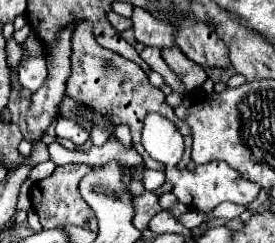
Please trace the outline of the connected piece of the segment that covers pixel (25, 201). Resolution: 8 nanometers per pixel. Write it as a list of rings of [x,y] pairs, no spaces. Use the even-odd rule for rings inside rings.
[[[30,178],[26,179],[20,189],[17,209],[29,209],[32,207],[31,198],[30,198],[30,190],[33,186],[33,182]]]

